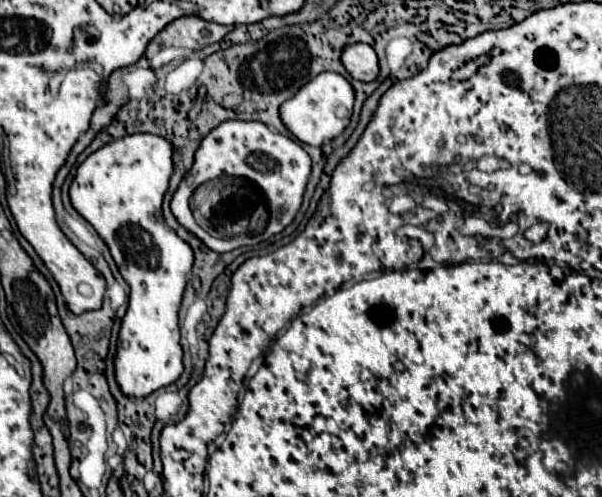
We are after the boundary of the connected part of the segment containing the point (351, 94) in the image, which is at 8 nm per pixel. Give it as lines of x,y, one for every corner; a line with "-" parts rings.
319,73
311,79
297,95
281,105
281,119
287,129
301,141
315,147
321,147
325,141
339,137
349,125
355,103
355,89
339,73

